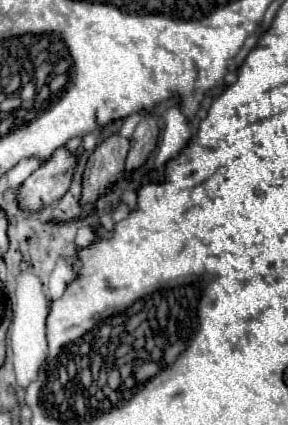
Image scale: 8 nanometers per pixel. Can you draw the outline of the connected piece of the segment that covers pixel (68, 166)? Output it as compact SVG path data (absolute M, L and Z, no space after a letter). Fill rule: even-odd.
M58 147L58 151L54 151L50 159L42 161L42 165L22 183L18 195L20 207L36 213L62 197L70 187L76 165L78 153L68 147Z

